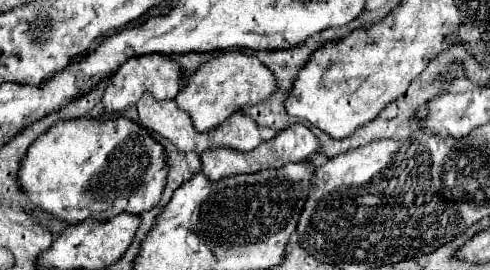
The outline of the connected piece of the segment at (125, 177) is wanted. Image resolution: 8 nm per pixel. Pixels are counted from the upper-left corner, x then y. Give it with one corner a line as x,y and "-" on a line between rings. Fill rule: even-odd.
114,115
114,117
108,117
108,119
96,119
96,117
86,119
86,117
82,117
82,119
58,121
56,125
52,125
52,129
48,129
48,133
42,133
36,139
36,143
28,149
26,157
22,159
22,167
20,167
20,187
28,193
28,197
32,201
32,207
42,207
46,213
52,213
52,215
68,221
70,225
76,225
76,223
80,223
84,219
96,219
96,221
100,219
100,221
104,221
104,219
110,219
110,217
114,217
114,215
118,215
122,211
126,211
130,215
140,215
144,211
148,211
148,209
154,209
160,203
160,197
162,197
162,191
164,191
164,185
166,185
166,177
168,177
168,161
164,157
164,147
160,145
160,141
156,141
152,137
152,133
148,133
148,129
144,129
142,125
130,121
124,115
-
92,189
102,191
102,197
96,199
92,195

